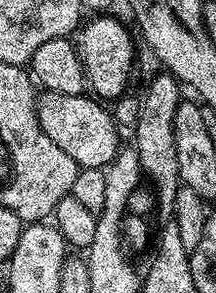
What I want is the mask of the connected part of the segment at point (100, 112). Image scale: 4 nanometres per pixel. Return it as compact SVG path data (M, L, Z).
M44 91L39 96L36 116L50 141L58 145L72 158L79 168L99 167L107 168L109 163L120 152L122 140L116 132L116 123L107 111L103 102L83 95L67 95L57 91Z

